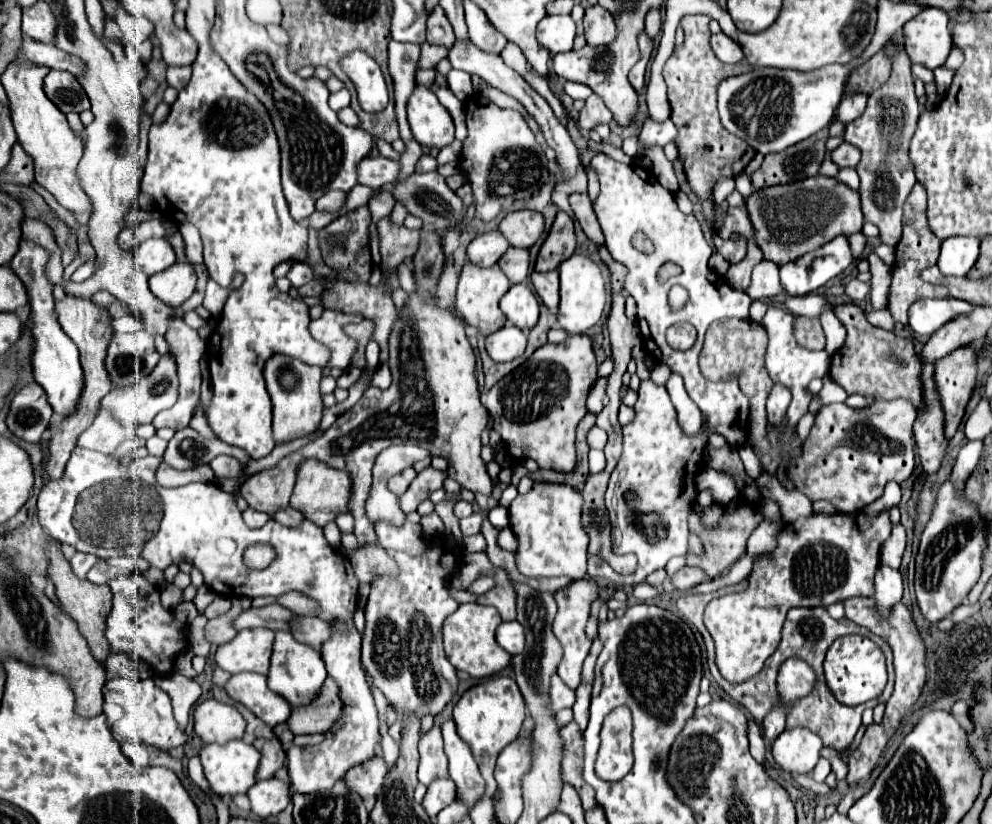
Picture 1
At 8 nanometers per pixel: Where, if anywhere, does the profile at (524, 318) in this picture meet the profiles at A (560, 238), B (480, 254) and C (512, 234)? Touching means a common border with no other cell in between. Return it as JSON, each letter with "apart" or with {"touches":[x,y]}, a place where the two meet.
{"A":"apart","B":"apart","C":"apart"}

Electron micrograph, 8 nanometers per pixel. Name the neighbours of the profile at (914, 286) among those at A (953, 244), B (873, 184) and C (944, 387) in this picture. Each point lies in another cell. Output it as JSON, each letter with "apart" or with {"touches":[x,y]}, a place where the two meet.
{"A":{"touches":[939,253]},"B":{"touches":[902,214]},"C":"apart"}

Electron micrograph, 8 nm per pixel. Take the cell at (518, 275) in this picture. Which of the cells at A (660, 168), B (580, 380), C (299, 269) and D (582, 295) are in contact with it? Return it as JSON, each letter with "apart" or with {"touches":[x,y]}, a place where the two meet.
{"A":"apart","B":"apart","C":"apart","D":"apart"}

